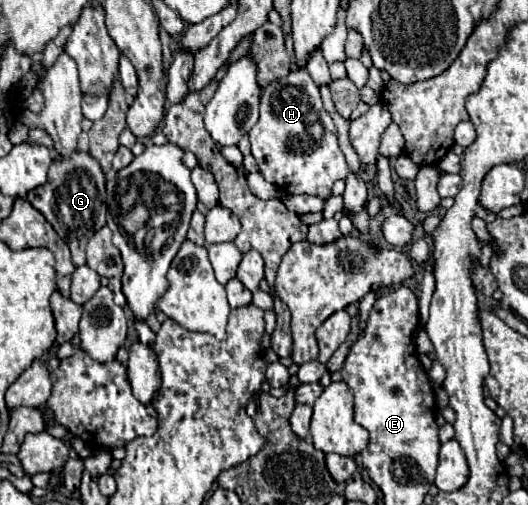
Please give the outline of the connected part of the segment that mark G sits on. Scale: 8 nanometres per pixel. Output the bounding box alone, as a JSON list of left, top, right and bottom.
[27,152,105,266]

